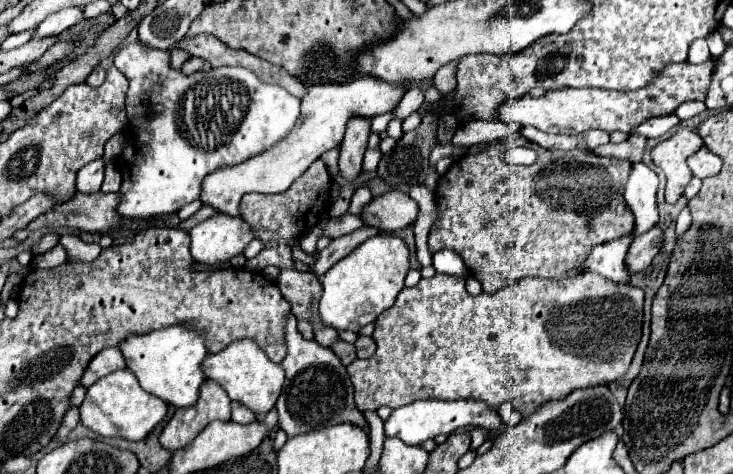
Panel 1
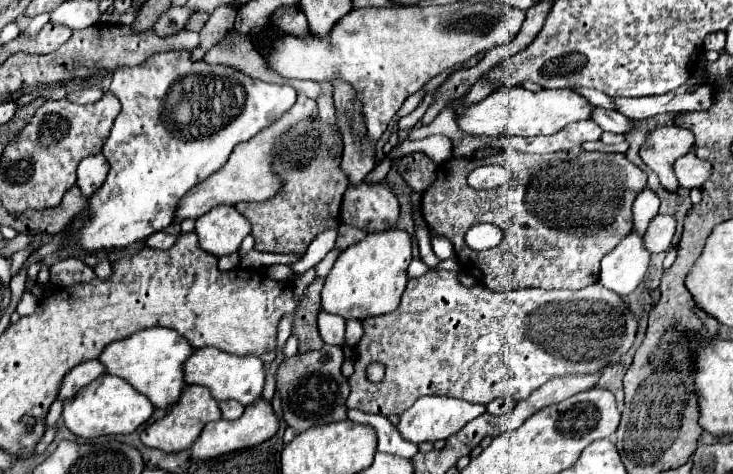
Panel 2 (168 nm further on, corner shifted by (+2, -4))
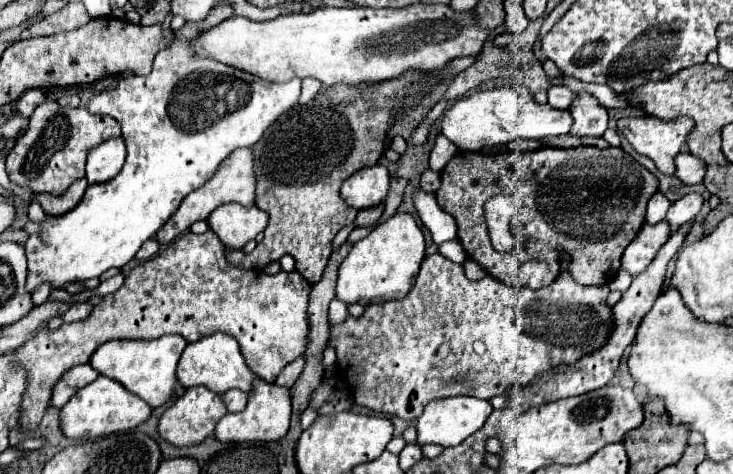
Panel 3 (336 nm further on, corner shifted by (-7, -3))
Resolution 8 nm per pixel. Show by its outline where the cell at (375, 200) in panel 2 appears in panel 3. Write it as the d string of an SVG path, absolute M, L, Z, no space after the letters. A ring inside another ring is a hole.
M372 165L350 175L340 189L340 197L354 209L366 209L382 203L390 189L390 175L384 165Z

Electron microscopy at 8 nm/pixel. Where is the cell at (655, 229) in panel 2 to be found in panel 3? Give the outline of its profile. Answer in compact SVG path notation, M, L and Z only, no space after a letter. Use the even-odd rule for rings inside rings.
M688 193L688 195L680 197L676 203L672 203L672 207L666 215L666 219L672 225L672 231L678 229L682 223L694 219L700 213L702 205L704 205L704 197L700 193Z

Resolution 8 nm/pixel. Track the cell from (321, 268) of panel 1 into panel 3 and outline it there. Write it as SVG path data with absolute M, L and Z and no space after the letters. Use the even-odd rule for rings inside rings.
M376 205L376 207L368 207L368 209L360 209L358 211L358 217L356 217L356 227L368 227L368 225L374 225L380 215L384 211L384 205Z

